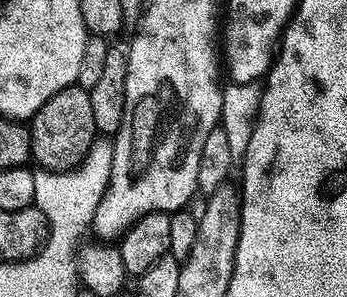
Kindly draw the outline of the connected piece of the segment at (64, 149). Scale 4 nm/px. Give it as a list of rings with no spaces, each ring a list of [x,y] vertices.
[[[75,84],[56,92],[52,100],[45,102],[42,107],[36,111],[34,117],[29,119],[30,128],[30,156],[41,169],[50,170],[53,174],[64,174],[67,170],[75,170],[88,156],[92,144],[96,141],[98,129],[96,120],[92,120],[92,100],[90,91],[82,89]]]

